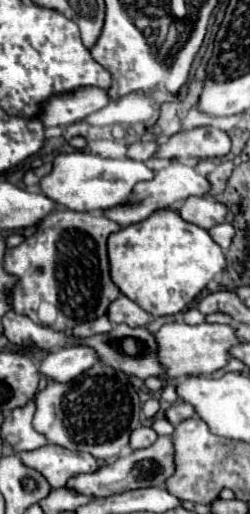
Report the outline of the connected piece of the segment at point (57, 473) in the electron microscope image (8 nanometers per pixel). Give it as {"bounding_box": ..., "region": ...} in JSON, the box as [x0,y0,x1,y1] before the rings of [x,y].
{"bounding_box":[19,445,105,487],"region":[[[45,445],[29,453],[19,453],[19,457],[27,467],[39,471],[51,487],[63,487],[71,477],[95,473],[105,465],[105,461],[95,459],[91,453],[71,451],[61,445]]]}

